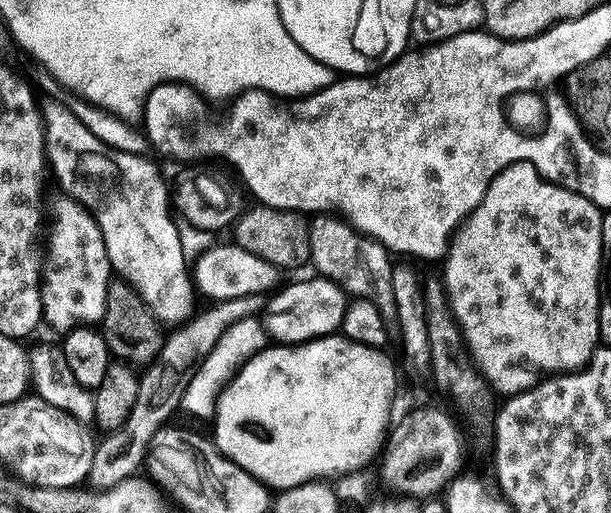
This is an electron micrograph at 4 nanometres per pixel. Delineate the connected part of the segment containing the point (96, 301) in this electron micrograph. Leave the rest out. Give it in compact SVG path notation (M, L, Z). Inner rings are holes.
M64 198L52 224L52 237L46 240L46 259L42 264L40 311L45 325L63 334L79 326L96 326L104 319L106 294L112 263L108 260L104 239L96 217L83 204Z

